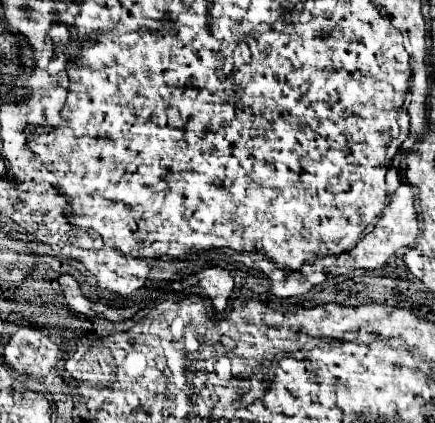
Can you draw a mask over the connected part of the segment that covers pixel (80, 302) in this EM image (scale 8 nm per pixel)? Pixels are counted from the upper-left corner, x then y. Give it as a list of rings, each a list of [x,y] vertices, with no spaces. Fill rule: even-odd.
[[[69,274],[59,276],[59,284],[61,284],[63,292],[65,292],[67,304],[69,304],[75,312],[83,312],[83,314],[101,314],[101,312],[105,310],[105,306],[101,306],[99,302],[95,302],[95,300],[91,300],[91,298],[87,298],[87,296],[83,294],[81,284],[79,284],[73,276],[69,276]]]

